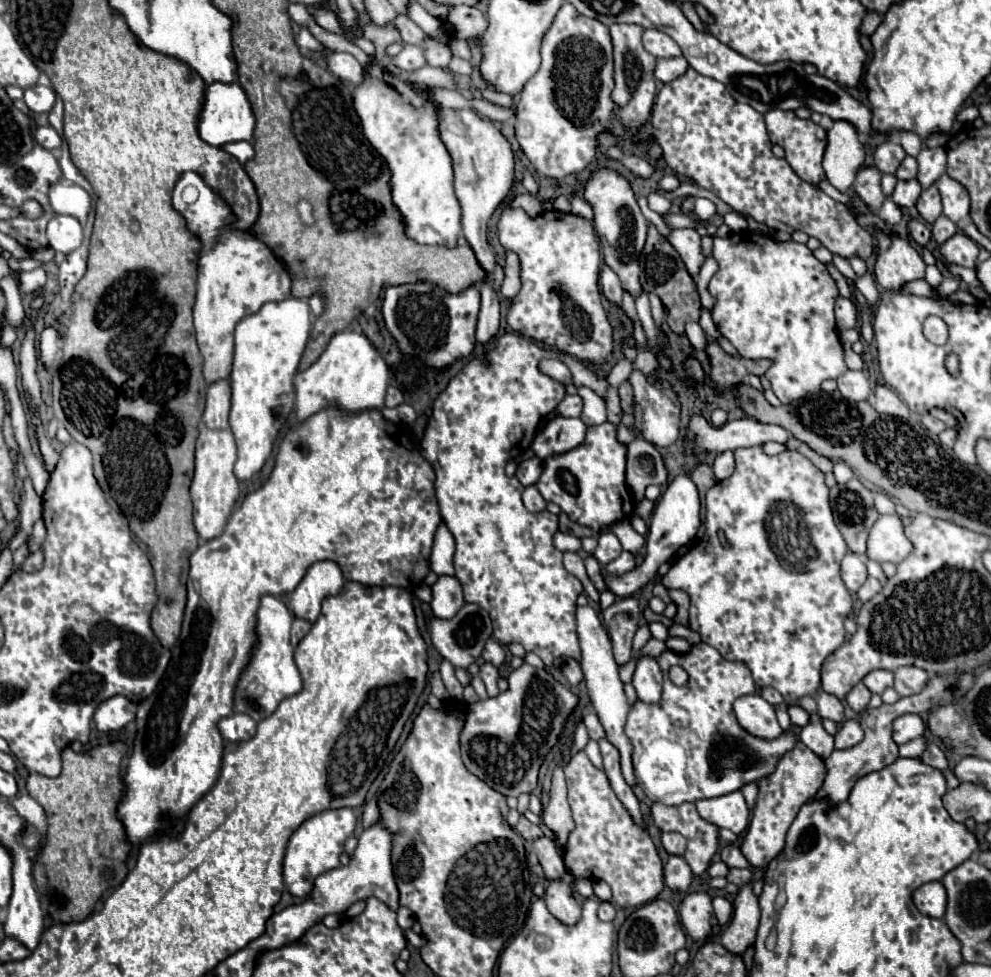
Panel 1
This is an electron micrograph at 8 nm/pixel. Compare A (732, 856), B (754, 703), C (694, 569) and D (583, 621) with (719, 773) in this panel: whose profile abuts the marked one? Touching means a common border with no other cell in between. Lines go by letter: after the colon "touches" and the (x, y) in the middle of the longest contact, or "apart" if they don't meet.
A: apart
B: touches (747, 730)
C: touches (733, 661)
D: touches (630, 744)

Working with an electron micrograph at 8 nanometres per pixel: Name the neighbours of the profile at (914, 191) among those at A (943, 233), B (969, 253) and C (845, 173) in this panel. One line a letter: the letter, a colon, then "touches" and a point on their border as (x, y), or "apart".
A: apart
B: apart
C: apart

